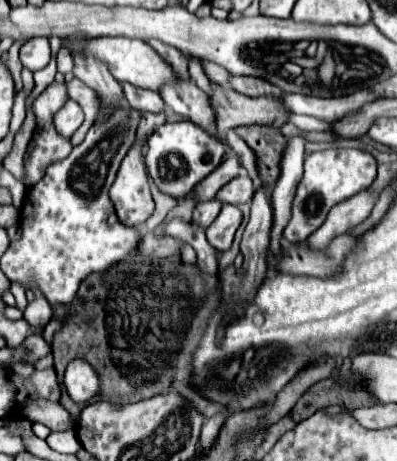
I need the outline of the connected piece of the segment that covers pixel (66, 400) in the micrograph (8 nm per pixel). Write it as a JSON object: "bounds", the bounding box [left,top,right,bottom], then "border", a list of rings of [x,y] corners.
{"bounds":[60,392,86,424],"border":[[[62,392],[62,398],[60,398],[60,404],[70,412],[70,416],[72,416],[72,422],[76,424],[78,422],[78,416],[80,416],[80,412],[82,412],[82,408],[86,406],[86,404],[76,404],[76,402],[72,402],[70,400],[70,396],[66,394],[66,392]]]}

